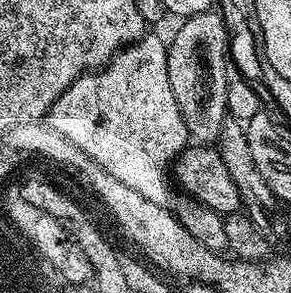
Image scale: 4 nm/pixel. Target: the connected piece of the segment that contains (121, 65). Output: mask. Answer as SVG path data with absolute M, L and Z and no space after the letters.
M152 32L145 33L144 37L117 52L106 66L81 74L48 110L46 121L50 128L54 128L54 132L62 132L62 136L66 136L70 144L78 144L78 148L82 148L82 152L86 152L86 156L94 160L94 164L110 172L114 180L126 184L126 188L134 188L134 192L140 192L142 196L146 196L146 200L154 204L174 208L176 217L184 225L186 232L190 232L190 236L198 240L198 244L217 252L228 250L224 218L209 206L187 196L181 197L170 181L170 171L176 157L189 145L190 135L182 120L182 112L178 112L178 100L174 100L174 92L170 88L165 39L160 39Z

